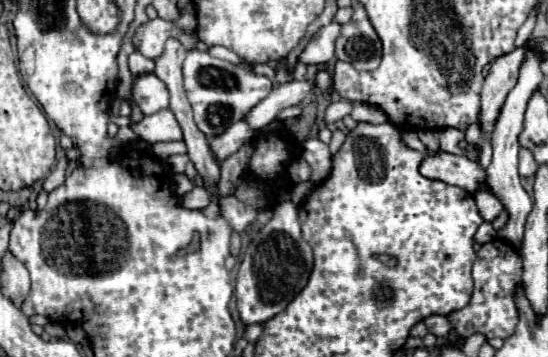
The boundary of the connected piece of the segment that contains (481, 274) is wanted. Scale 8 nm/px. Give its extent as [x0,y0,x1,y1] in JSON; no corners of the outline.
[446,241,522,339]

